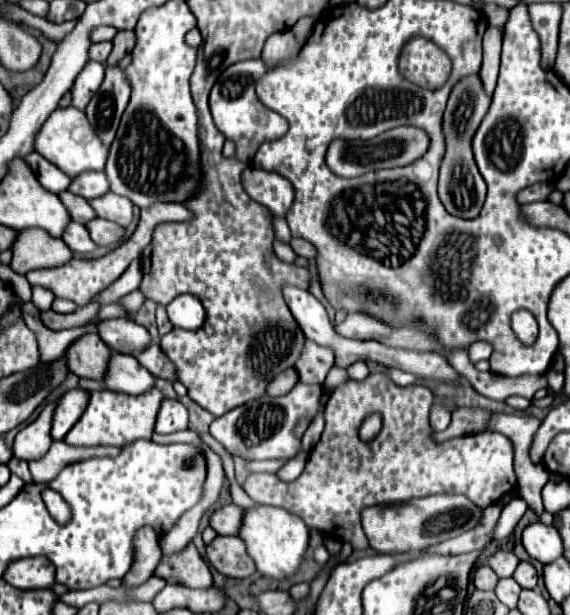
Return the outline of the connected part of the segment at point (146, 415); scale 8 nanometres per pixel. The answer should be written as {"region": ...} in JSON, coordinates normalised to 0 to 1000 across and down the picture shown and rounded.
{"region":[[[277,631],[260,634],[256,641],[246,641],[246,644],[225,644],[225,641],[193,637],[193,634],[161,637],[147,673],[112,709],[112,715],[123,719],[126,725],[189,722],[189,725],[214,728],[221,725],[221,719],[235,719],[242,712],[263,712],[263,706],[270,702],[270,686],[274,686],[281,654],[284,654],[284,641]]]}

